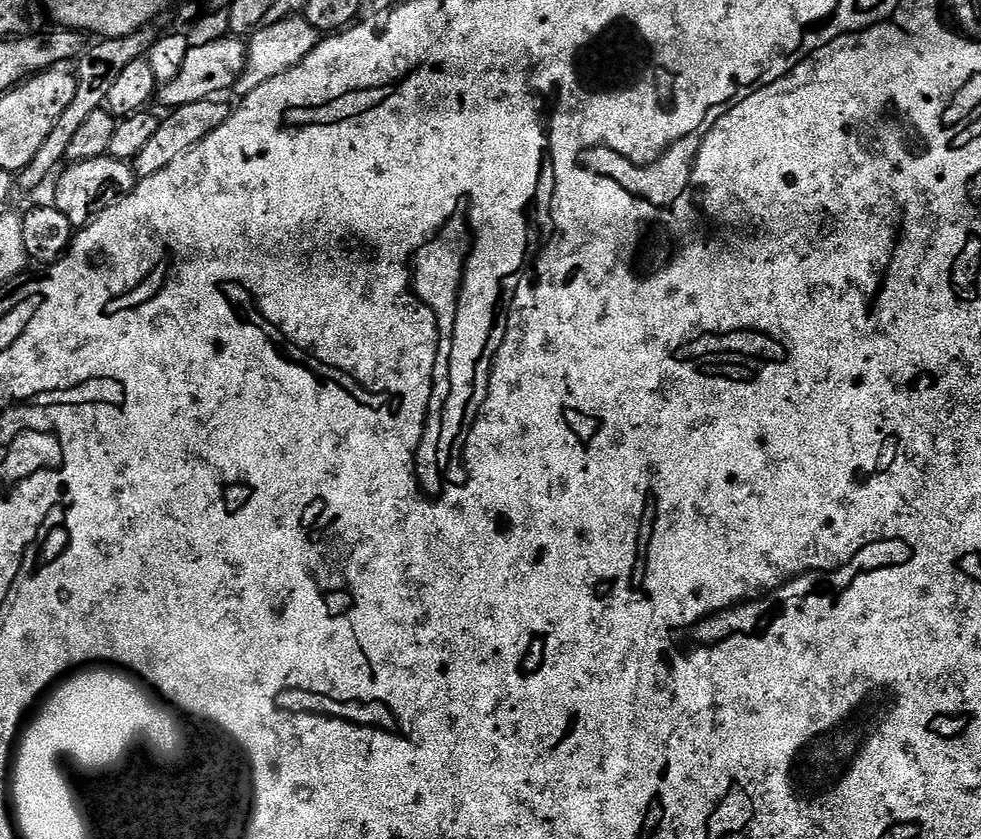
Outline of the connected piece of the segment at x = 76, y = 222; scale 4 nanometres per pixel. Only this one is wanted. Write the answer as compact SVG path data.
M110 155L78 160L69 163L55 177L54 203L58 210L62 210L62 214L66 214L66 218L70 218L73 229L79 230L85 228L99 212L104 212L117 200L133 192L137 179L135 167L127 160L115 160Z

